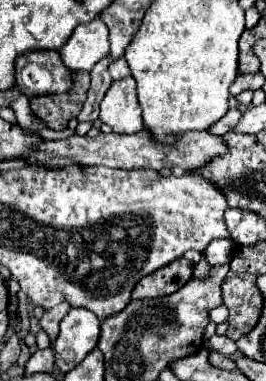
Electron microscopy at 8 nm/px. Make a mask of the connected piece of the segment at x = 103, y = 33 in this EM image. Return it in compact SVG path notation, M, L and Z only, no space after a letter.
M99 18L81 24L73 30L69 42L59 50L63 64L69 70L91 70L97 60L109 54L107 26Z

